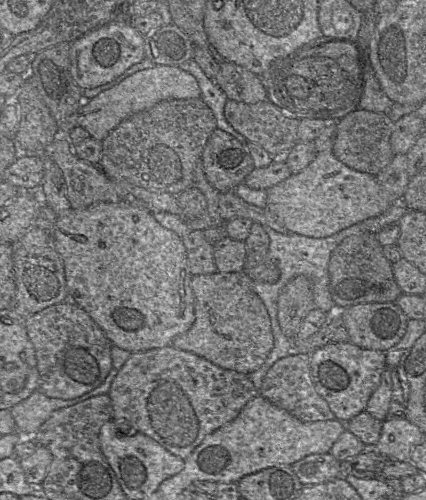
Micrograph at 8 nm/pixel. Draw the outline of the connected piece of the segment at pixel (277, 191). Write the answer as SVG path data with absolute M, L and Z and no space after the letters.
M319 152L315 159L302 171L292 174L267 191L267 208L290 233L324 238L336 234L352 225L385 212L393 203L377 182L374 175L356 171L340 160L332 152Z

